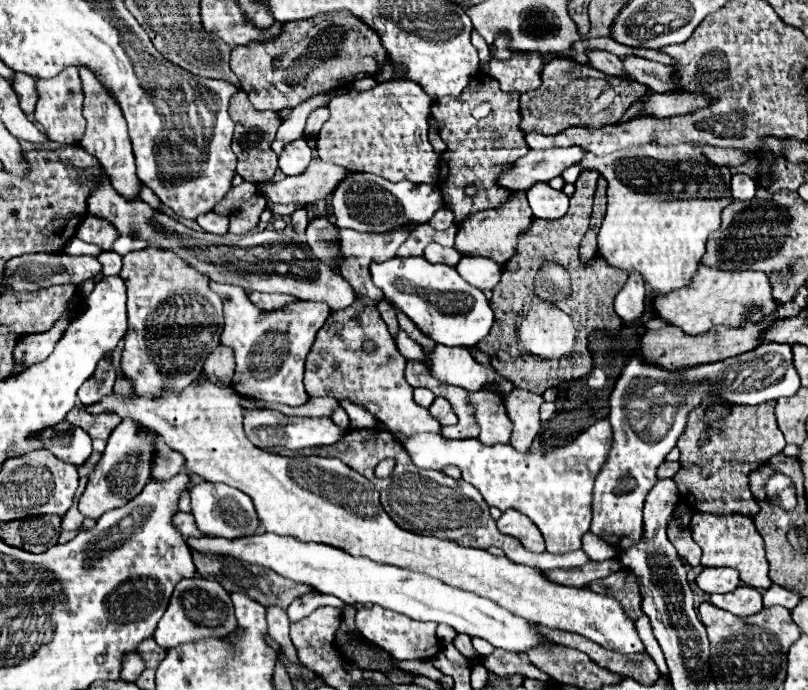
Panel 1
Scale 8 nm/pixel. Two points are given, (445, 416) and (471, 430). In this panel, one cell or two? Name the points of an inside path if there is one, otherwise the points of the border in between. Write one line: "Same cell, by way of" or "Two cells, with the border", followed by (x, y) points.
Two cells, with the border (441, 426), (457, 425), (459, 417), (456, 415), (456, 413)

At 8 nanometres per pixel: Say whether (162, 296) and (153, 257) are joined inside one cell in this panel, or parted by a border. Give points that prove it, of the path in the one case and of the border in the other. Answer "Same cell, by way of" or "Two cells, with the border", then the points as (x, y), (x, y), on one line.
Same cell, by way of (156, 277)

